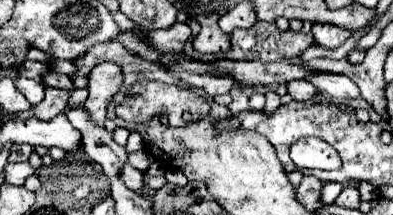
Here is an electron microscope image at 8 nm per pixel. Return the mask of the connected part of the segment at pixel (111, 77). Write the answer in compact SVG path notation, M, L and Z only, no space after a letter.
M100 63L96 65L88 75L88 89L90 95L86 99L86 109L92 115L98 125L104 125L106 121L106 107L112 101L114 93L118 93L124 87L124 73L120 65L116 63Z

